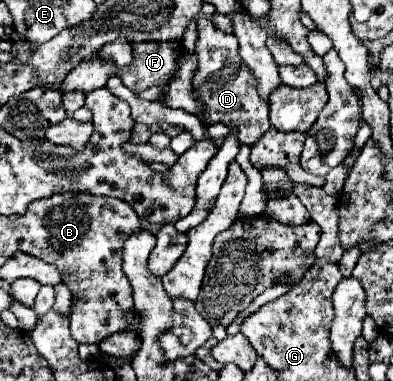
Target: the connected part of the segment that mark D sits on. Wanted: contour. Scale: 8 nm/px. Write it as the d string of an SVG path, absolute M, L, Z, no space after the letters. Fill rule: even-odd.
M199 18L199 38L197 38L197 60L199 68L193 78L195 94L205 102L205 118L213 122L223 122L233 128L241 144L253 146L269 128L269 108L267 100L257 92L257 78L249 72L247 64L241 62L239 44L233 34L219 32L207 18Z

